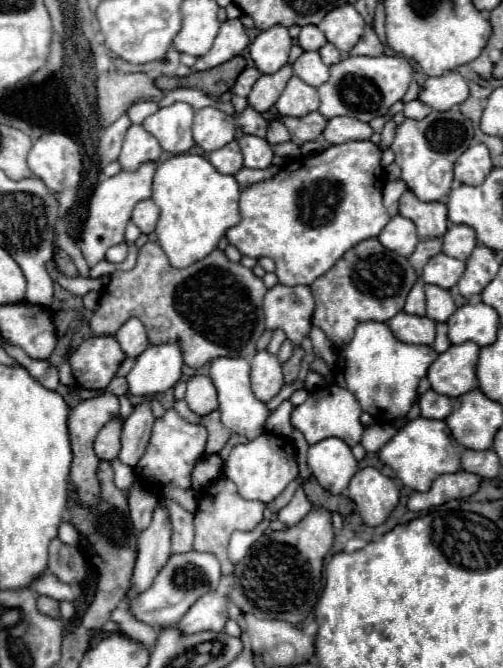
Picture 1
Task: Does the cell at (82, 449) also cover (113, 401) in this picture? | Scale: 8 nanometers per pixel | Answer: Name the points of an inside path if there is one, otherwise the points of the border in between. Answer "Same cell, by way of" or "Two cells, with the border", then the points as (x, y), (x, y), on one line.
Same cell, by way of (87, 426)

